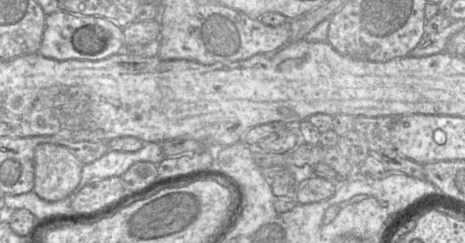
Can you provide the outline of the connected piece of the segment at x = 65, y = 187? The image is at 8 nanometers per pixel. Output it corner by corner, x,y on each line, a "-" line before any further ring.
40,144
35,149
34,168
33,191
43,200
57,202
77,188
83,164
64,146

